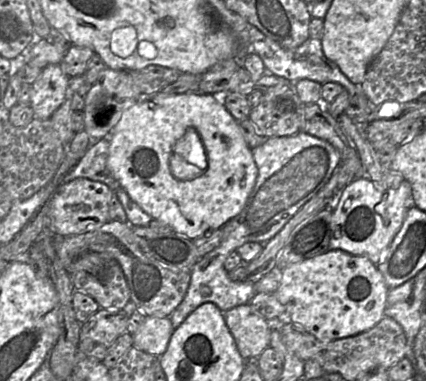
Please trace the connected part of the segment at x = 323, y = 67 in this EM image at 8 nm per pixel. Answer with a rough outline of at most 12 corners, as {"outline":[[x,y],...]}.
{"outline":[[253,25],[250,52],[292,82],[335,82],[363,95],[325,56],[319,39],[285,49]]}

